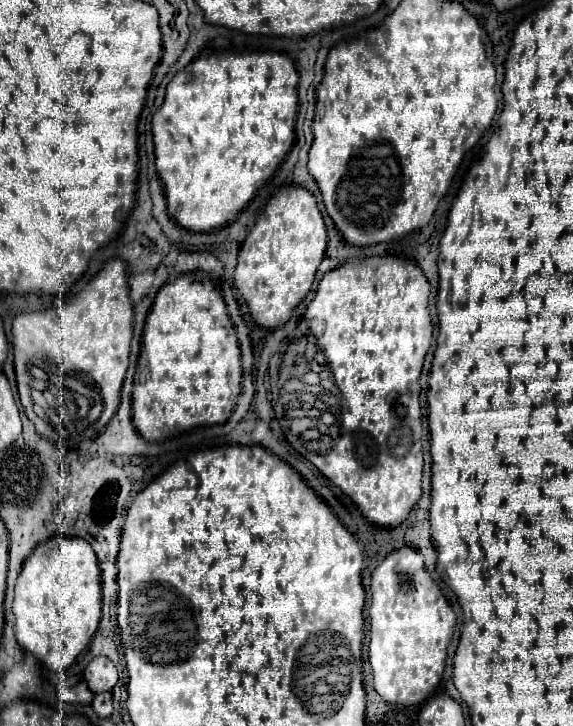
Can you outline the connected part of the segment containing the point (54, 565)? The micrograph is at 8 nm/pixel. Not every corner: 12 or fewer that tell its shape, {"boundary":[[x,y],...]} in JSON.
{"boundary":[[53,536],[25,560],[15,638],[66,671],[101,620],[99,560]]}

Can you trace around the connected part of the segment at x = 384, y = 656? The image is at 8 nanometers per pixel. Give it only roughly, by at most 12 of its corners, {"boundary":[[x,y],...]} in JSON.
{"boundary":[[417,548],[371,574],[369,662],[385,702],[435,692],[455,612]]}

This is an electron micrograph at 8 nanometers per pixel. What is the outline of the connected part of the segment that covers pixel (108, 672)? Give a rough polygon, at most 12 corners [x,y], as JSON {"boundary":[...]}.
{"boundary":[[95,656],[85,668],[91,692],[111,688],[117,668],[107,656]]}

